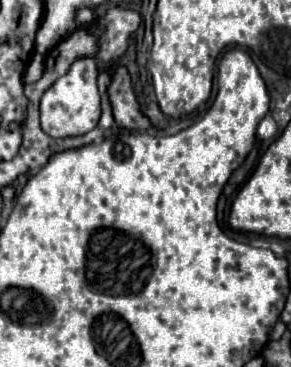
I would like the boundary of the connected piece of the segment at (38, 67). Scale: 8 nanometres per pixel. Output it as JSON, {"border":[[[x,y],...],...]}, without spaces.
{"border":[[[34,54],[28,68],[26,68],[26,74],[24,74],[24,80],[26,82],[36,82],[44,72],[44,56],[42,54]]]}

